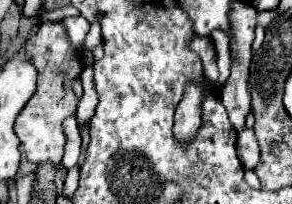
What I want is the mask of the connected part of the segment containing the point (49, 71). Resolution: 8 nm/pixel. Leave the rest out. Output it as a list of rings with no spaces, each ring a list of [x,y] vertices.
[[[60,22],[42,24],[40,30],[32,38],[28,38],[24,52],[38,70],[38,88],[16,118],[16,134],[22,140],[22,150],[30,162],[40,164],[50,160],[58,164],[62,160],[66,142],[66,136],[62,132],[62,120],[76,110],[72,80],[82,72],[82,60],[76,52],[72,52],[72,46],[66,38],[66,30]]]

